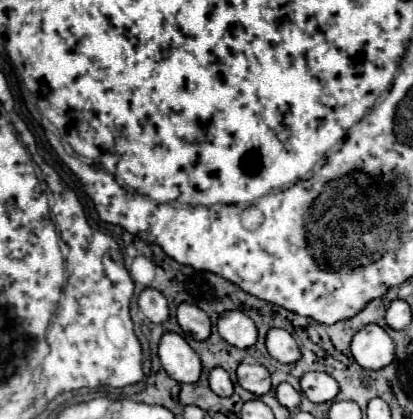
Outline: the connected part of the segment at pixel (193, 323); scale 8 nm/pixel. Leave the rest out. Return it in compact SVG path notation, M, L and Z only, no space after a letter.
M188 304L178 306L178 324L186 334L190 334L196 340L208 340L212 332L210 318L198 306L188 306Z

